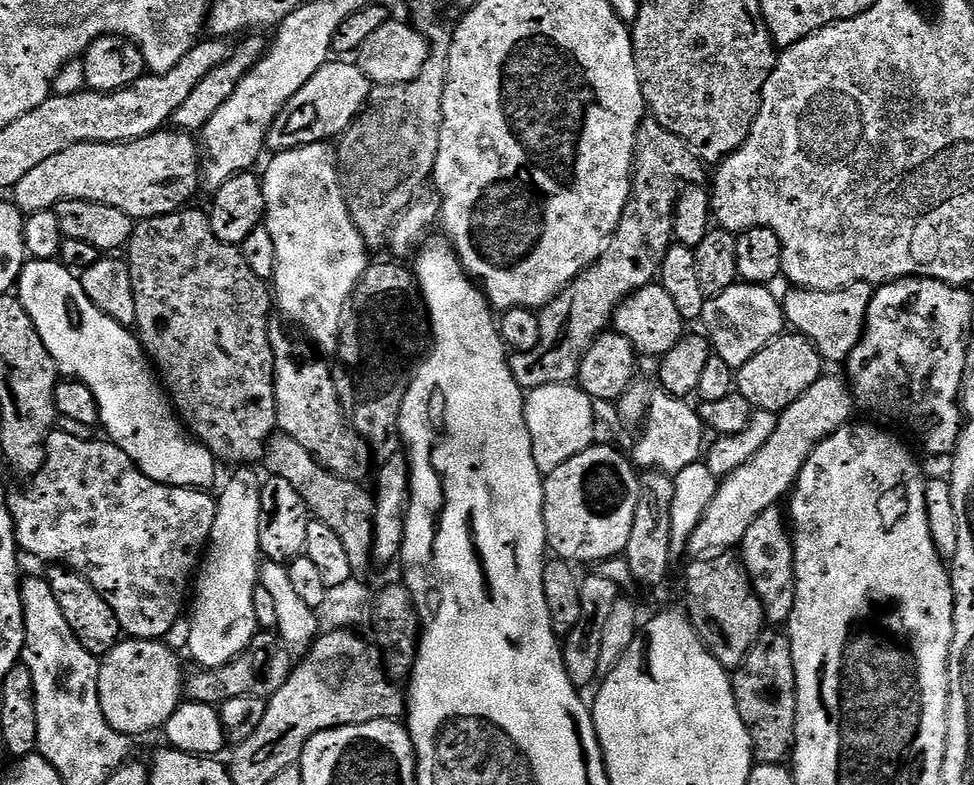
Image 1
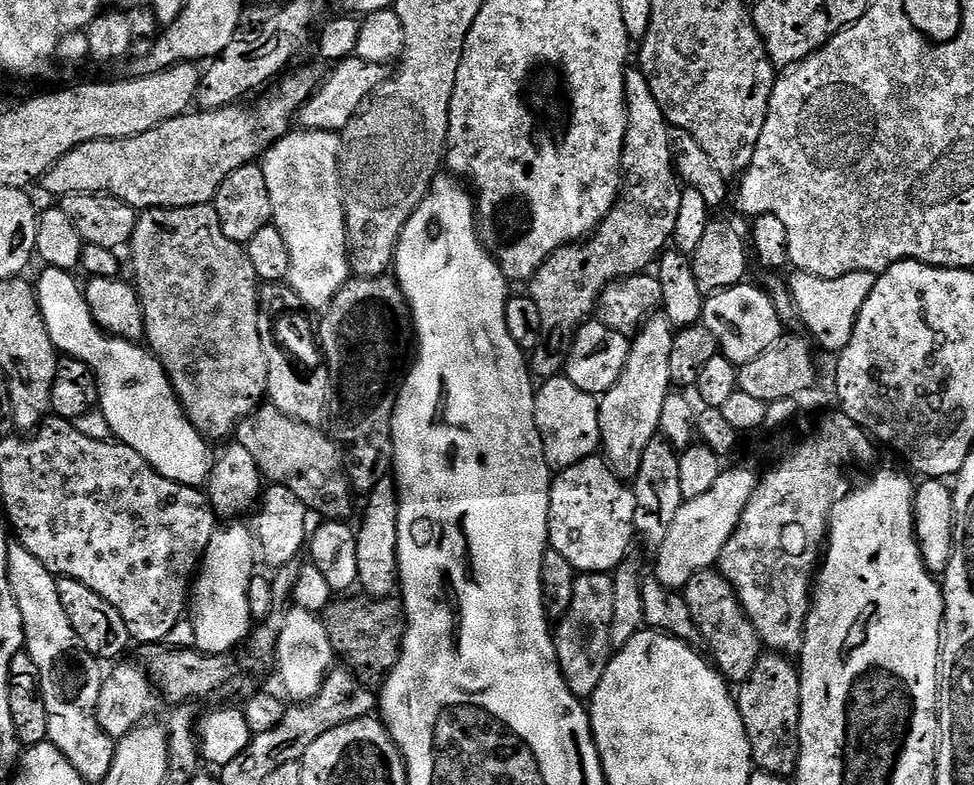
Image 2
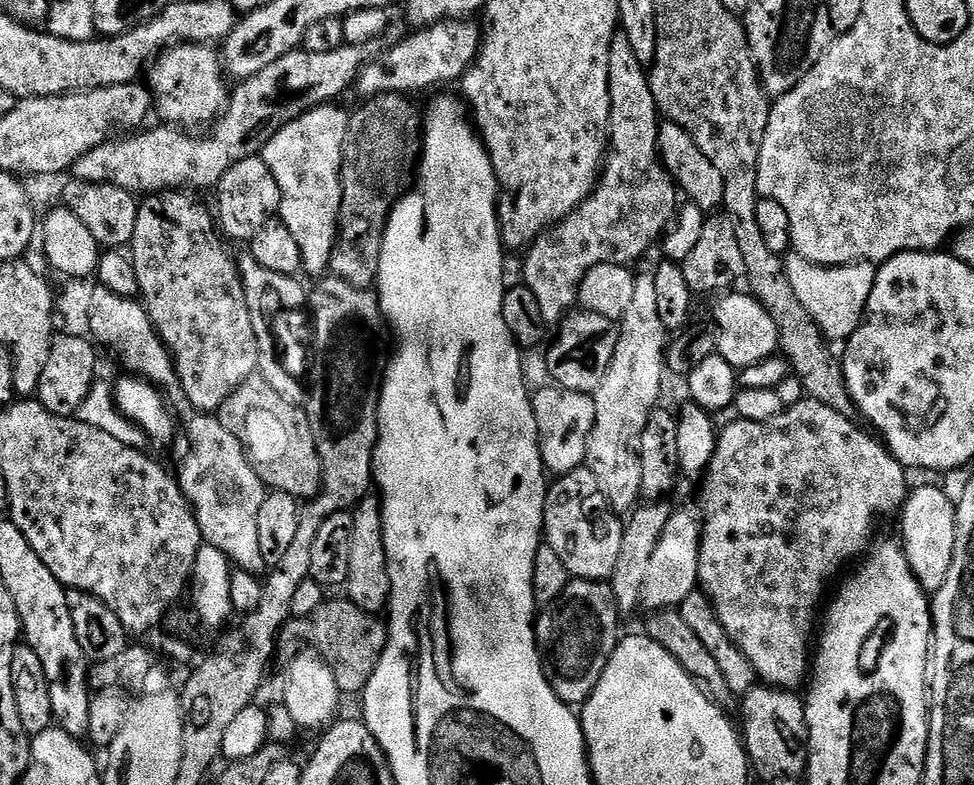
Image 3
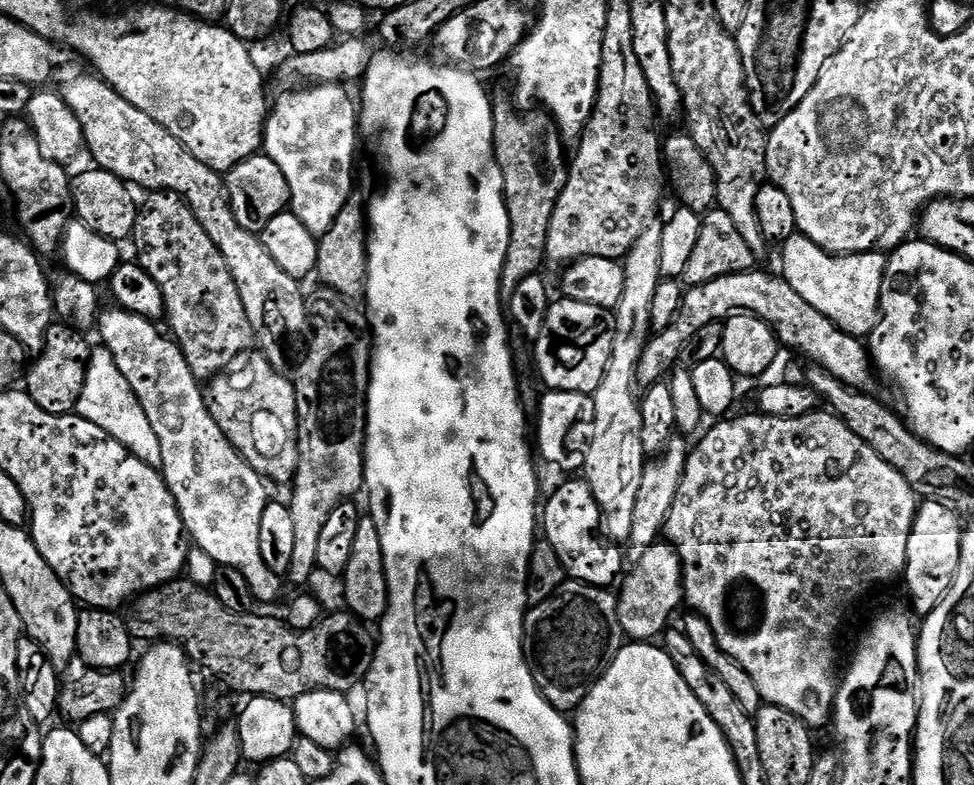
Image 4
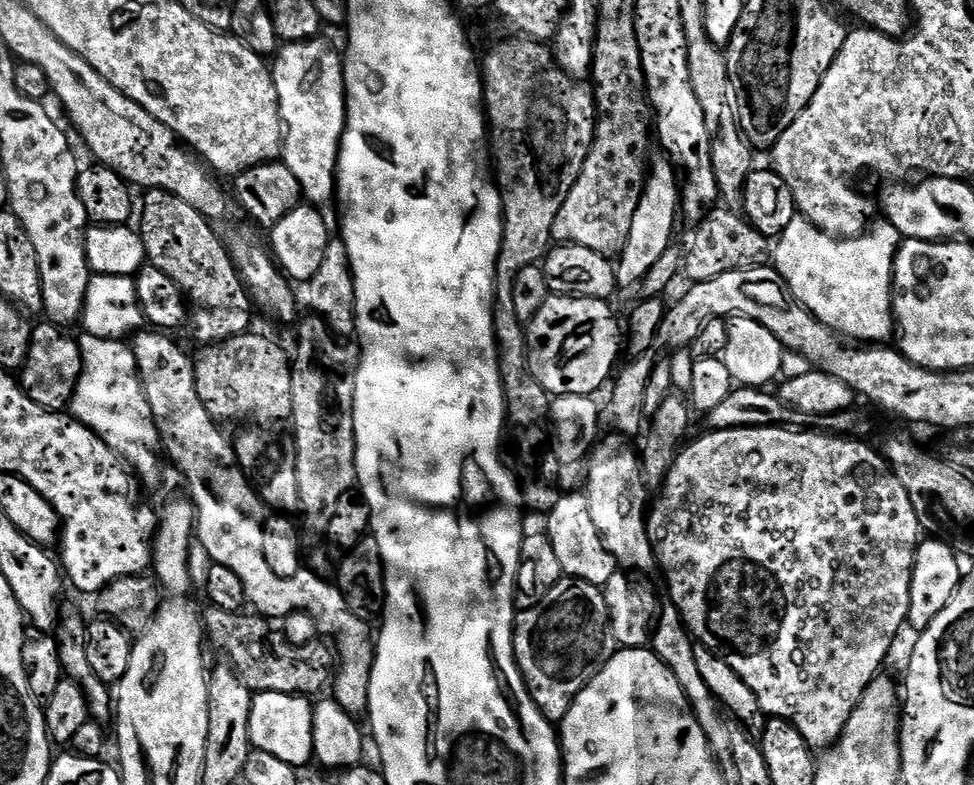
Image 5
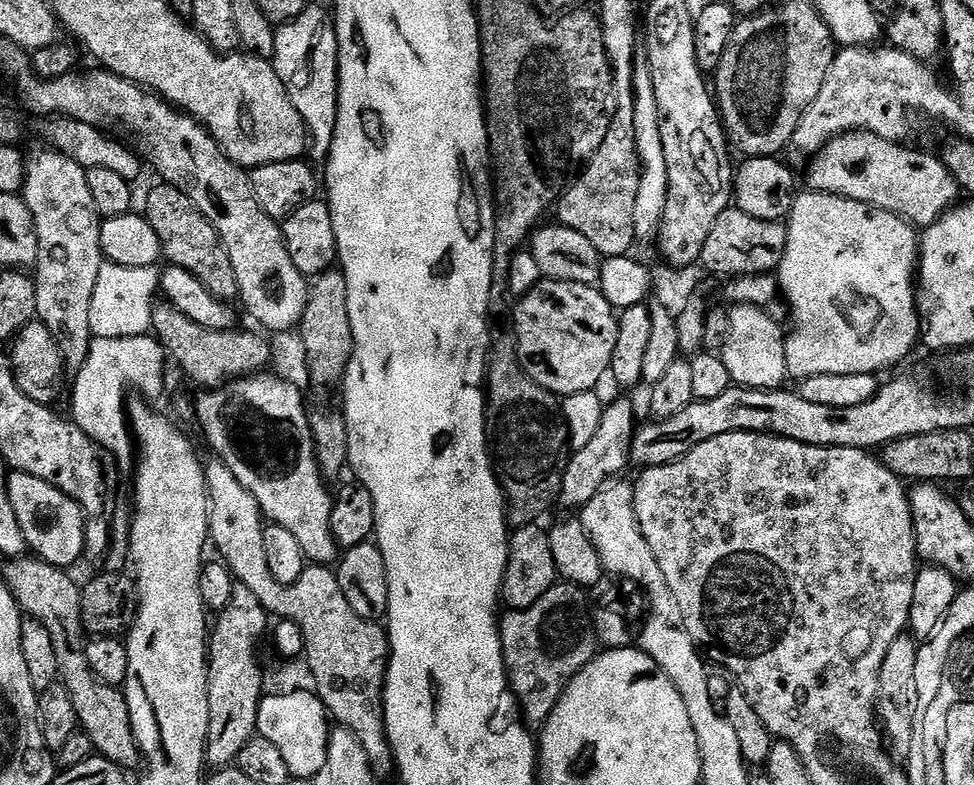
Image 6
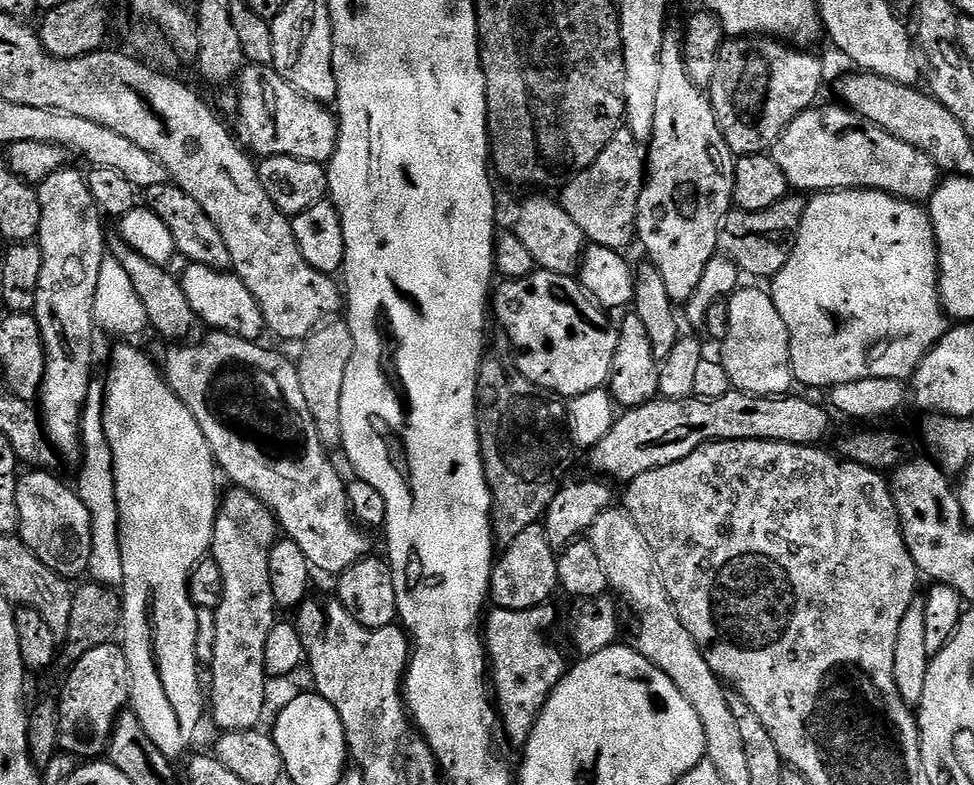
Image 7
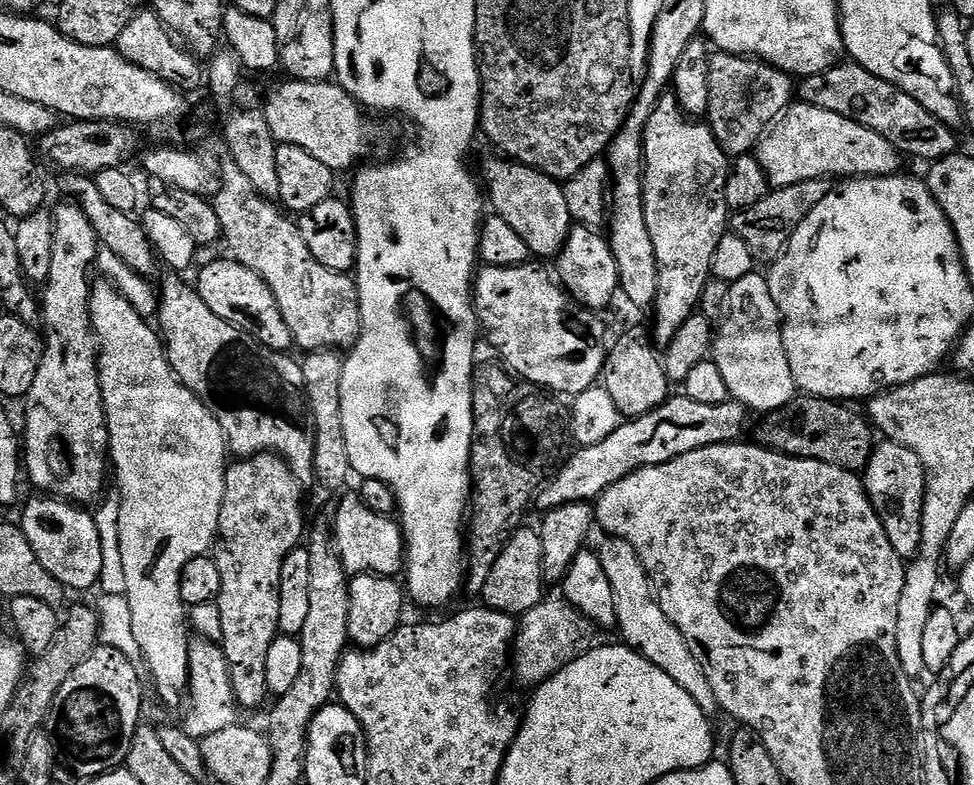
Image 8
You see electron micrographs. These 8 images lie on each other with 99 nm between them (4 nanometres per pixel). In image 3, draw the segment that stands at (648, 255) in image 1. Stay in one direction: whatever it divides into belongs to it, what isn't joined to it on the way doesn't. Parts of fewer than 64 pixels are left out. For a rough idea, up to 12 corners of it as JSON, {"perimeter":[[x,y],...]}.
{"perimeter":[[610,46],[596,190],[523,253],[545,325],[599,264],[631,265],[677,215],[649,69]]}

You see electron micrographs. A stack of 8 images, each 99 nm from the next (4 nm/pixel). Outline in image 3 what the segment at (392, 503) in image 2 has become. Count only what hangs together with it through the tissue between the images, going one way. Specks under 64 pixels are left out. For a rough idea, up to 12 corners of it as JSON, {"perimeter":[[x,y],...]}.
{"perimeter":[[369,494],[352,512],[346,598],[383,613],[392,598],[384,505]]}

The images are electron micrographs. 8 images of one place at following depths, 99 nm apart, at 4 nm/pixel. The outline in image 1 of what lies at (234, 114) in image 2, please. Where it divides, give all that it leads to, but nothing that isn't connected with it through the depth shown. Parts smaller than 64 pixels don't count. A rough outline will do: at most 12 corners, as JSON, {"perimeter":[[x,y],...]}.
{"perimeter":[[179,130],[75,144],[10,190],[22,213],[60,200],[133,221],[181,211],[202,148]]}

